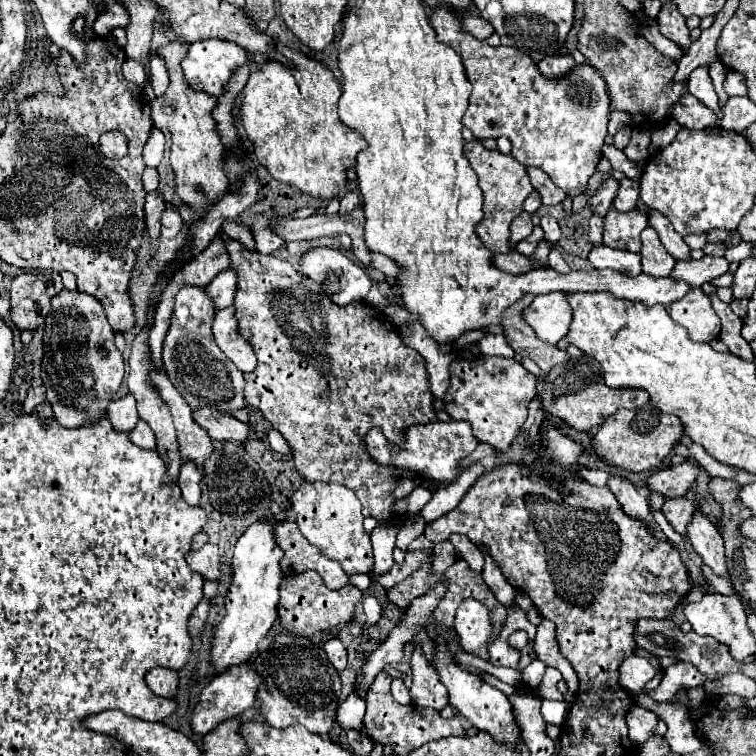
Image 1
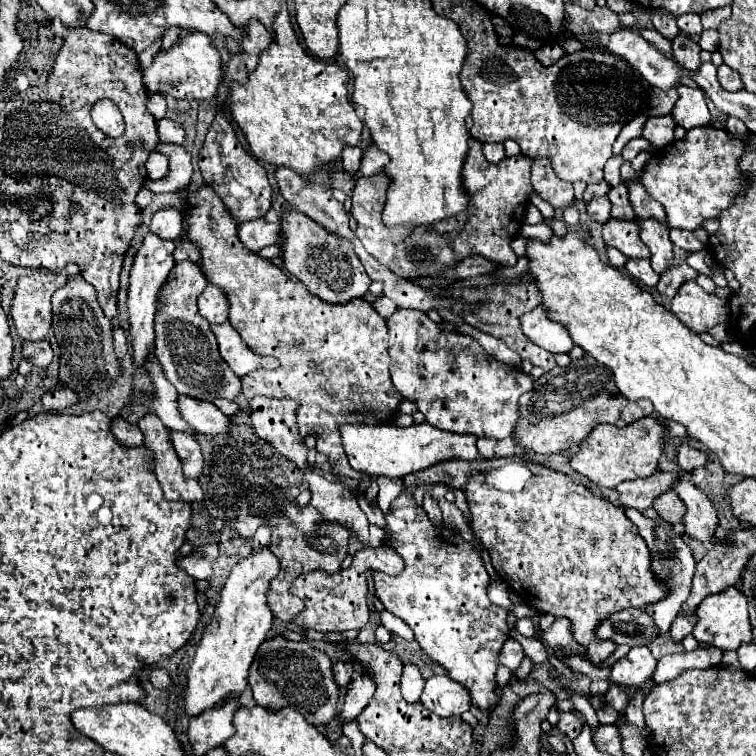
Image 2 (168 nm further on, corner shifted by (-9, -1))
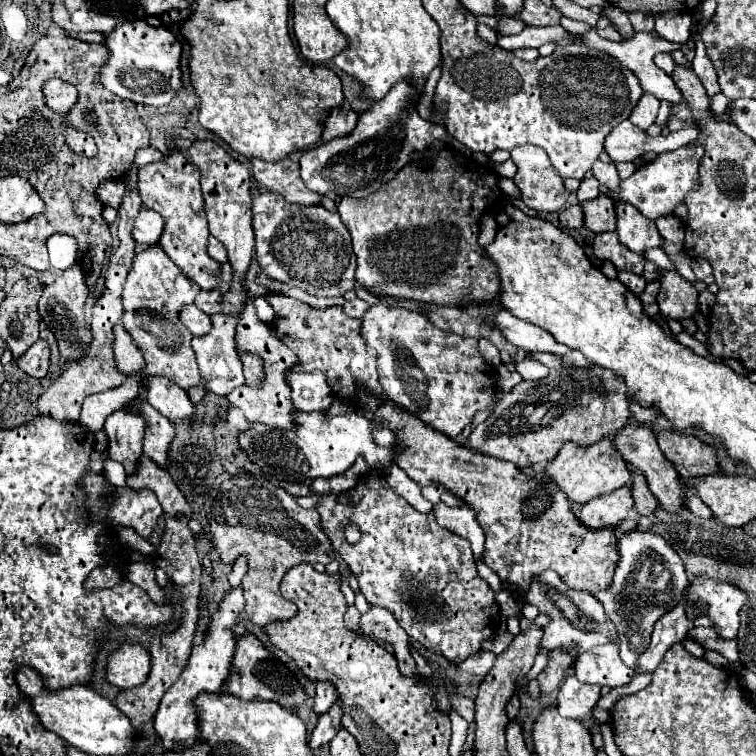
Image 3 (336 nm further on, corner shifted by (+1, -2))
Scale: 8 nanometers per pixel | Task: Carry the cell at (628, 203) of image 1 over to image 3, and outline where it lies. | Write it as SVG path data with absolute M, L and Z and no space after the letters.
M599 195L591 201L585 201L583 213L585 213L585 227L593 233L615 231L615 227L617 227L615 201L607 195Z

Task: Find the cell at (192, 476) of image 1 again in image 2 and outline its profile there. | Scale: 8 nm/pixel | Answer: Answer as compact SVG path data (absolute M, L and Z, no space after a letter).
M169 430L171 436L171 444L175 448L175 454L179 456L181 464L183 464L183 472L187 478L199 478L201 470L203 470L203 454L199 448L199 442L187 434L187 432L179 432L179 430Z

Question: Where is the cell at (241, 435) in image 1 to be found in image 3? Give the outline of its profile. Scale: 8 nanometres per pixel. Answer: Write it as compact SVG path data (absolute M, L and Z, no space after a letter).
M149 377L147 387L147 403L151 403L161 415L171 419L171 423L193 419L195 405L191 403L187 391L177 387L173 381L165 377Z

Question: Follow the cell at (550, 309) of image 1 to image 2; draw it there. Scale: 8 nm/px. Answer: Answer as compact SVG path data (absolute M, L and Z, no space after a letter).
M537 306L521 316L521 330L533 344L541 346L547 352L561 354L573 348L567 330L563 330L559 322L551 322L547 314L543 314L543 306Z

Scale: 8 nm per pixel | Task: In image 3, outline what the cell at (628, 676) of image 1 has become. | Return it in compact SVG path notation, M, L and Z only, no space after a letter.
M605 643L585 651L575 661L575 675L581 683L595 683L613 689L627 685L635 671L621 663L619 643Z

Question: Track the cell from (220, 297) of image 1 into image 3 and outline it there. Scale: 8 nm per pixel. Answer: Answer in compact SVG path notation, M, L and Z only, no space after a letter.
M195 303L185 305L179 313L179 319L183 321L183 325L193 333L193 335L205 335L211 329L211 317L207 313L203 313Z

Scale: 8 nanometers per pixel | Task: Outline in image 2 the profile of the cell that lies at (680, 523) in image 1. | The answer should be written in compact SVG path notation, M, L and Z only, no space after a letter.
M667 490L663 494L659 494L653 502L653 508L657 510L657 514L665 520L665 522L681 522L683 518L683 502L679 502L677 494L673 490Z

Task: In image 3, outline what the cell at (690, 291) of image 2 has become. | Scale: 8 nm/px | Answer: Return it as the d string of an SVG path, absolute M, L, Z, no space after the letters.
M661 271L659 281L661 289L657 295L657 303L663 317L683 321L693 319L699 313L697 305L699 291L687 279L683 279L675 271Z

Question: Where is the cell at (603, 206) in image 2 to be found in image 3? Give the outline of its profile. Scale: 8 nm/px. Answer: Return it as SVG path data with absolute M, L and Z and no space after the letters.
M573 205L567 207L561 215L559 215L559 223L567 229L581 229L583 227L583 207L581 205Z

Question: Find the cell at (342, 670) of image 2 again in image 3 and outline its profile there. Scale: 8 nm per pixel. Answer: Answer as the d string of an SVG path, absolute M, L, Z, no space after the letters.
M317 683L317 695L315 695L315 713L325 713L333 703L337 701L337 687L331 683Z

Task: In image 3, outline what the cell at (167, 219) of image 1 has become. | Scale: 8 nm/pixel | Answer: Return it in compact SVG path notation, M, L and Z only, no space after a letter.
M143 209L135 217L135 227L133 227L133 237L139 245L153 245L159 243L161 231L165 227L165 221L159 213Z

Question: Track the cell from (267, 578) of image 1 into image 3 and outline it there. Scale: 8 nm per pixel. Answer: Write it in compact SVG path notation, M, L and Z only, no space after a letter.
M243 587L231 589L223 601L219 603L217 611L211 615L211 623L205 629L199 643L193 645L189 663L185 665L185 671L181 671L181 679L169 687L169 691L163 695L159 709L155 713L155 731L163 739L165 749L173 749L177 743L191 745L199 737L199 715L195 707L195 699L199 693L223 693L223 687L231 673L231 661L233 651L237 647L237 635L233 629L241 623L241 613L245 609L245 597Z

